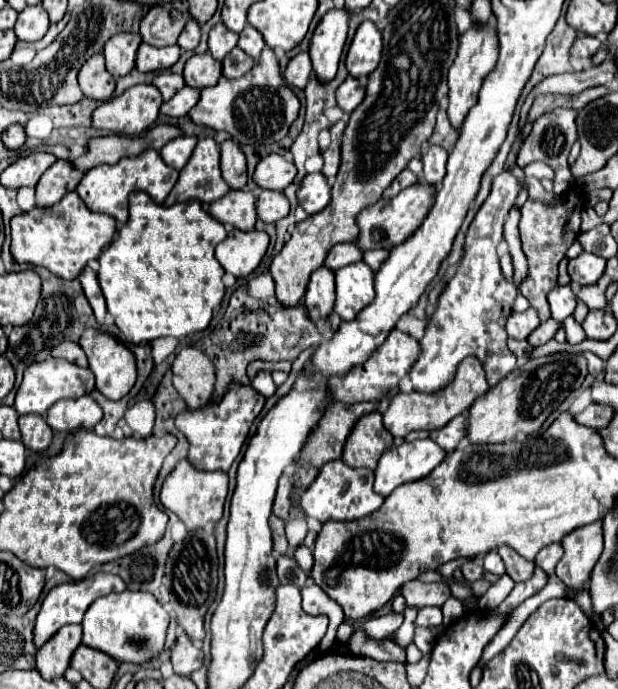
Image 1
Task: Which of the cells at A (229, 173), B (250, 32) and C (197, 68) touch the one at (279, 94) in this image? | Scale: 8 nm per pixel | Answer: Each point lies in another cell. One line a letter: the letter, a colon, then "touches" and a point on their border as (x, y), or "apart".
A: touches (236, 141)
B: touches (260, 53)
C: touches (212, 85)

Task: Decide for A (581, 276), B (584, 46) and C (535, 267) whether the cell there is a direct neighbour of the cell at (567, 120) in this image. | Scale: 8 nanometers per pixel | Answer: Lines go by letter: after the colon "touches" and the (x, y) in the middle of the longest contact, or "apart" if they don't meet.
A: apart
B: apart
C: touches (566, 189)

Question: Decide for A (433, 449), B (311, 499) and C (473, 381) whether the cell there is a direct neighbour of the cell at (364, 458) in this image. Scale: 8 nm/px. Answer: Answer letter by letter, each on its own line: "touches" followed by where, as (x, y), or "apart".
A: touches (380, 455)
B: touches (356, 466)
C: touches (385, 424)

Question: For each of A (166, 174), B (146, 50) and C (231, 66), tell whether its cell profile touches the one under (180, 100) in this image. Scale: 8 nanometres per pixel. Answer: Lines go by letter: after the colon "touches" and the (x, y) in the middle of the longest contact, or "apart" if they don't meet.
A: apart
B: apart
C: apart

